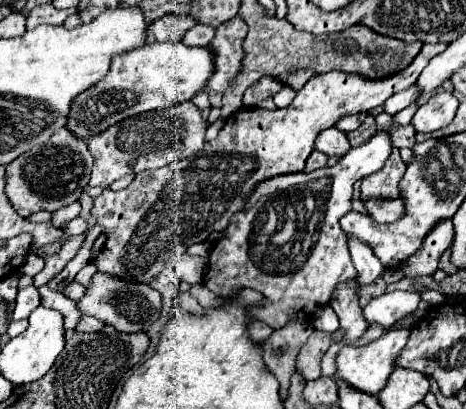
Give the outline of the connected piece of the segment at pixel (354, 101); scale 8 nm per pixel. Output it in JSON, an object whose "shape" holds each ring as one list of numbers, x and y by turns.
{"shape":[[444,42,424,44,410,66,390,78,378,78,374,82,338,70,314,74,288,108,240,108,224,122,218,136,208,140,194,158,178,160,156,170,142,170,142,174,136,174,132,184,120,192,106,188,90,210,92,220,102,228,92,248,97,271,148,284,164,270,172,256,170,252,184,252,184,246,204,242,212,232,224,230,230,216,244,208,244,200,250,196,254,184,276,174,304,170,304,162,314,150,314,140,322,130,334,126,344,114,370,112,392,94,408,90,430,58,444,50]]}

